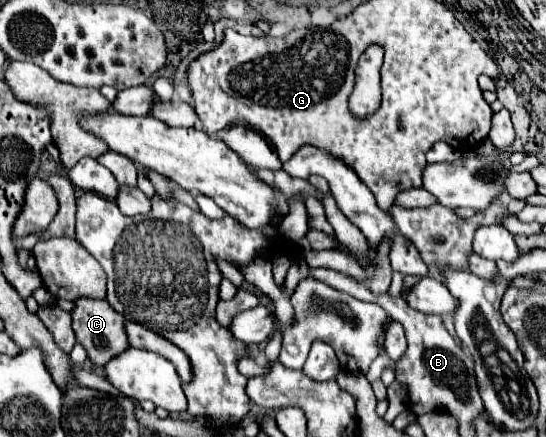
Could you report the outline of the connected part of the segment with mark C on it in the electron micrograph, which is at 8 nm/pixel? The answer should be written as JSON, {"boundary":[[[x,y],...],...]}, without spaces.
{"boundary":[[[77,298],[71,318],[73,318],[73,330],[77,336],[77,342],[83,344],[89,360],[95,366],[107,364],[107,360],[111,360],[111,356],[117,356],[117,352],[123,352],[123,348],[127,348],[127,336],[123,332],[123,316],[117,314],[105,300]]]}

